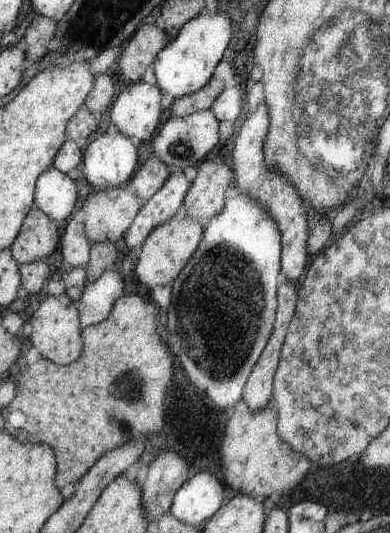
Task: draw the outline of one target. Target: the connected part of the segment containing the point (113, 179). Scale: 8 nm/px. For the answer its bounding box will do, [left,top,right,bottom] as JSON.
[76,129,137,191]

